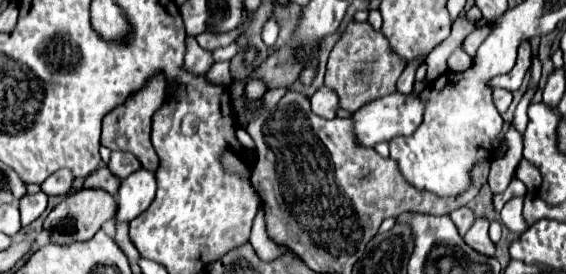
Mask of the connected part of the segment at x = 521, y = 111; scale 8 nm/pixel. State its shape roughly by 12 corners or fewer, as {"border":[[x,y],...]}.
{"border":[[538,87],[528,90],[516,107],[512,124],[524,132],[527,110]]}

